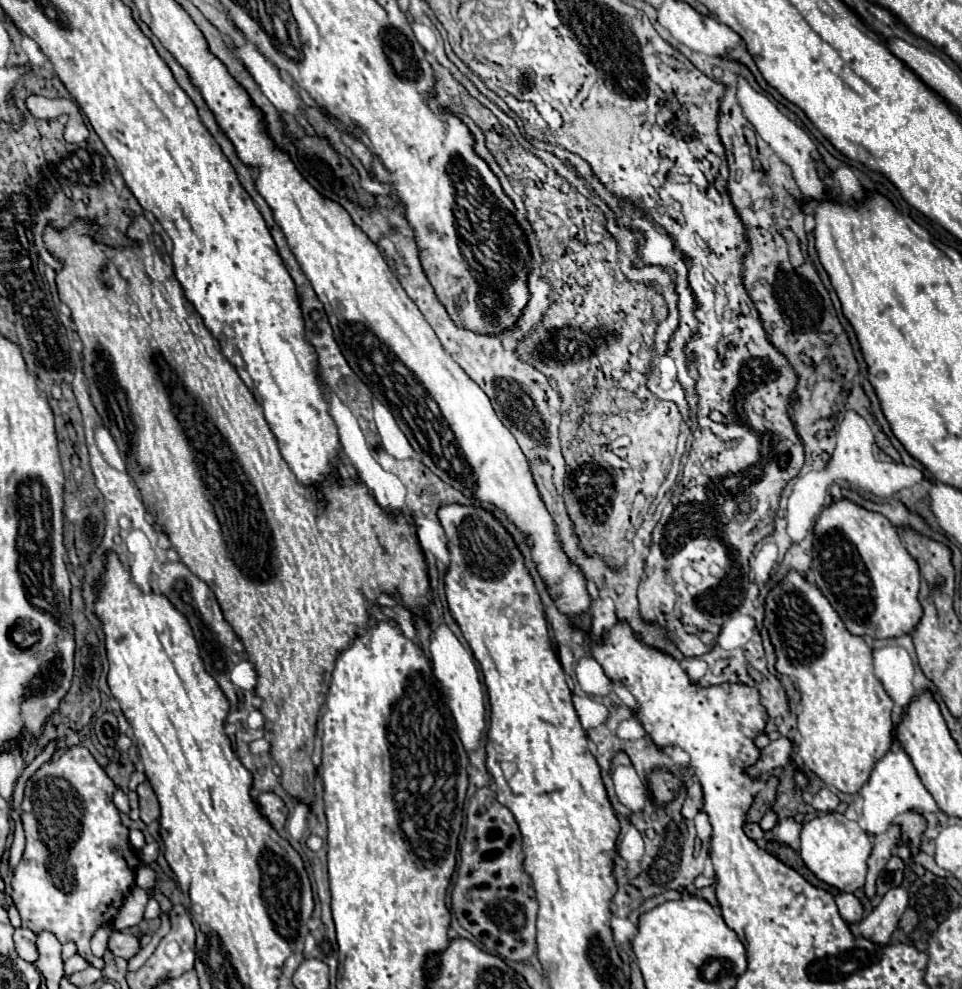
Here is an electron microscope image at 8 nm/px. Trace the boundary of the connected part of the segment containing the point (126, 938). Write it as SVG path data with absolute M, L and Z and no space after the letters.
M110 930L110 938L108 938L108 950L114 956L126 958L130 960L140 948L138 948L138 938L126 932L118 932L118 930Z

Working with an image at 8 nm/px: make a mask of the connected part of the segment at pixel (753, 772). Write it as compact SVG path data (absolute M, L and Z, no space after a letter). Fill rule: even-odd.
M778 738L778 740L772 740L770 746L760 750L760 758L744 772L750 778L758 778L760 774L766 774L774 768L790 766L790 764L792 764L792 742L788 738Z

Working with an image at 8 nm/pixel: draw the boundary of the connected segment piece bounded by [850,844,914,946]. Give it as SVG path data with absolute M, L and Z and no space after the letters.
M906 844L898 846L898 856L906 862L906 880L902 886L892 888L890 892L884 894L882 902L878 908L874 908L864 920L856 922L850 926L850 930L854 932L854 936L862 936L874 944L890 944L890 938L908 906L908 880L912 880L912 872L908 870L908 858L910 858L910 850L906 848Z

